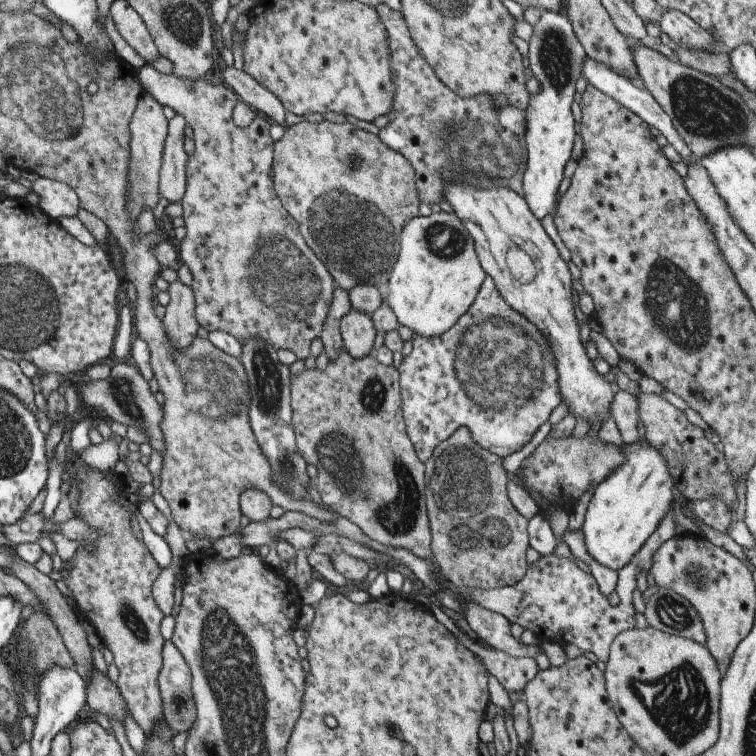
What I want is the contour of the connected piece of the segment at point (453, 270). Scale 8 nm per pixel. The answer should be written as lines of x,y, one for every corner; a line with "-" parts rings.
440,211
427,217
418,215
409,220
401,232
399,254
388,276
388,284
383,289
383,302
386,300
390,304
398,322
410,328
417,341
420,341
420,336
424,336
423,341
427,341
450,330
458,318
470,310
487,274
478,260
472,236
455,214

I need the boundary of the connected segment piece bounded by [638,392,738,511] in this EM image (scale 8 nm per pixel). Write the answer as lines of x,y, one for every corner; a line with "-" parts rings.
641,392
638,406
640,422
646,429
645,438
666,460
677,492
681,492
687,500
720,498
730,510
735,511
738,496
725,454
718,451
715,444
704,436
704,430
689,422
682,410
659,394

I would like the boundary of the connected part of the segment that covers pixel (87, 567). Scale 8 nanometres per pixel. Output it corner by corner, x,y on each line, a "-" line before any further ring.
87,465
78,466
76,488
80,490
76,517
100,532
96,542
90,541
92,546
97,545
98,555
94,556
90,548
78,547
73,558
63,562
64,568
70,570
63,581
80,608
80,617
94,626
101,642
114,655
113,664
119,670
117,686
120,694
148,739
154,730
154,722
164,717
158,677
165,643
160,633
160,622
165,614
152,598
152,585
161,568
146,550
144,541
132,532
131,512
118,500
121,490
125,490
118,475
113,471
88,468

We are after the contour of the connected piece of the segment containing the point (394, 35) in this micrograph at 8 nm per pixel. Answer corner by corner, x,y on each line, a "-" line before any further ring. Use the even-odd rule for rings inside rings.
380,2
375,8
378,10
378,18
384,22
388,30
388,42
392,46
390,70
392,70
392,80
396,86
392,110
388,114
390,122
388,126
380,129
377,135
384,144
400,152
412,164
416,172
416,190
418,190
420,203
432,205
439,204
439,201
446,201
444,180
460,182
460,184
470,183
476,188
502,186
524,196
522,180
524,180
527,159
525,111
510,106
496,110
489,98
490,94
478,94
472,98
456,95
434,74
430,64
418,52
402,12
392,10
384,2

